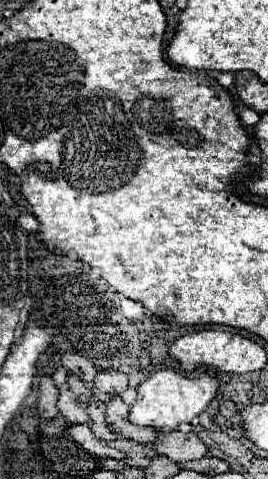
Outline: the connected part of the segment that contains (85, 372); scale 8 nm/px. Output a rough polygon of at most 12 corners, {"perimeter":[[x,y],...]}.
{"perimeter":[[78,353],[64,355],[62,365],[92,383],[98,375],[88,357]]}

